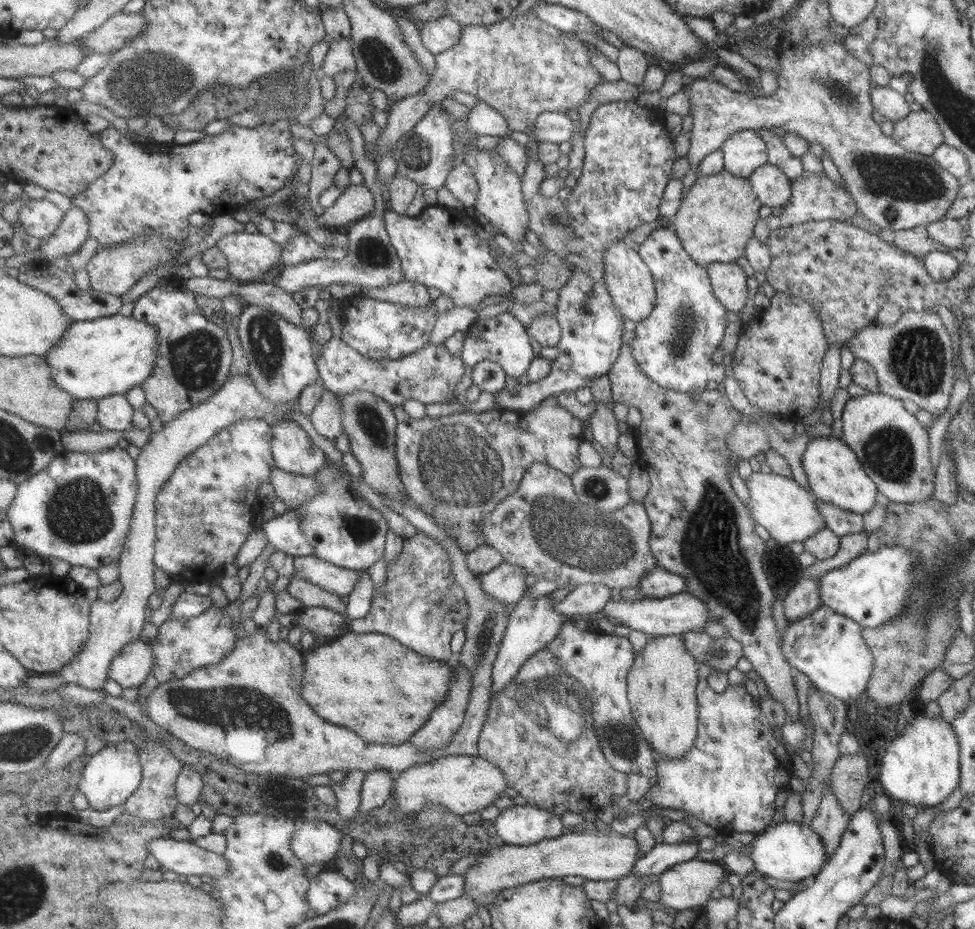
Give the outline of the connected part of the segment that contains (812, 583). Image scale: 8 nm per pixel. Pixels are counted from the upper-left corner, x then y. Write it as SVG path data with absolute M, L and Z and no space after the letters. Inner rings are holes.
M802 576L801 580L789 589L781 601L787 622L796 621L812 613L820 605L817 577Z

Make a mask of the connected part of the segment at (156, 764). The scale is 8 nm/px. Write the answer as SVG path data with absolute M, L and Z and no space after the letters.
M158 742L145 744L138 752L138 761L142 768L140 783L123 804L124 812L145 820L163 820L171 817L173 811L180 806L175 798L174 782L183 764L165 748L164 744Z

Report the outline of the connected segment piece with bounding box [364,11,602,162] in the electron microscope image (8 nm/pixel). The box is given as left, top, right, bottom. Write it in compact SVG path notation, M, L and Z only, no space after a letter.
M530 11L525 14L519 14L515 18L511 18L509 16L503 20L494 22L492 25L465 25L462 27L459 42L455 44L455 46L434 55L434 59L435 70L433 71L433 74L430 75L427 84L422 88L421 92L417 92L417 94L413 96L403 97L402 99L396 100L390 107L390 110L387 112L385 127L380 129L374 145L371 145L370 147L365 146L364 154L369 160L372 160L372 158L376 158L376 156L378 156L376 158L378 162L381 156L383 156L386 152L389 150L393 151L393 148L398 143L398 140L415 126L415 123L428 111L428 108L433 103L440 103L441 100L447 96L450 96L454 90L460 90L461 92L466 92L467 94L474 94L478 100L482 100L485 104L488 104L491 108L493 108L493 110L496 110L499 114L501 114L501 116L503 116L510 131L516 130L517 132L523 132L531 137L534 127L534 120L537 115L544 113L545 111L559 111L564 113L566 110L571 108L576 110L576 105L581 104L585 98L588 97L589 91L602 82L601 77L596 73L596 70L593 70L593 67L588 63L588 48L586 47L586 44L581 43L581 41L575 37L573 32L561 32L554 26L541 22Z

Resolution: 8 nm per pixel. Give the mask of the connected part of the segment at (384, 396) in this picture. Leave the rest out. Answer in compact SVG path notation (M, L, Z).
M333 334L333 338L321 347L315 364L324 388L336 395L366 390L390 404L392 408L409 399L418 400L424 405L439 404L446 402L446 396L454 392L456 384L464 375L464 364L460 355L451 354L443 345L426 343L403 358L369 360Z

